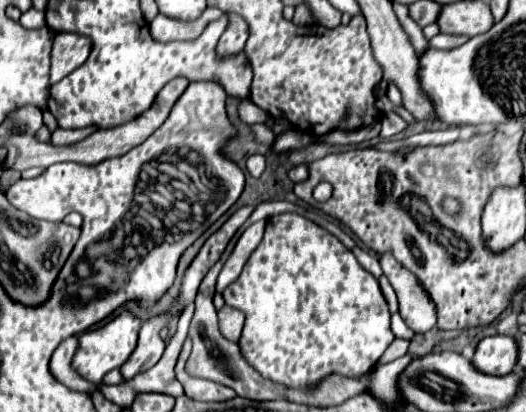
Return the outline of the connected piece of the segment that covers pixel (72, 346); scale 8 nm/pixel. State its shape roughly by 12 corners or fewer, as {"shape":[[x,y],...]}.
{"shape":[[78,338],[64,340],[50,359],[50,372],[68,388],[94,392],[72,358]]}

